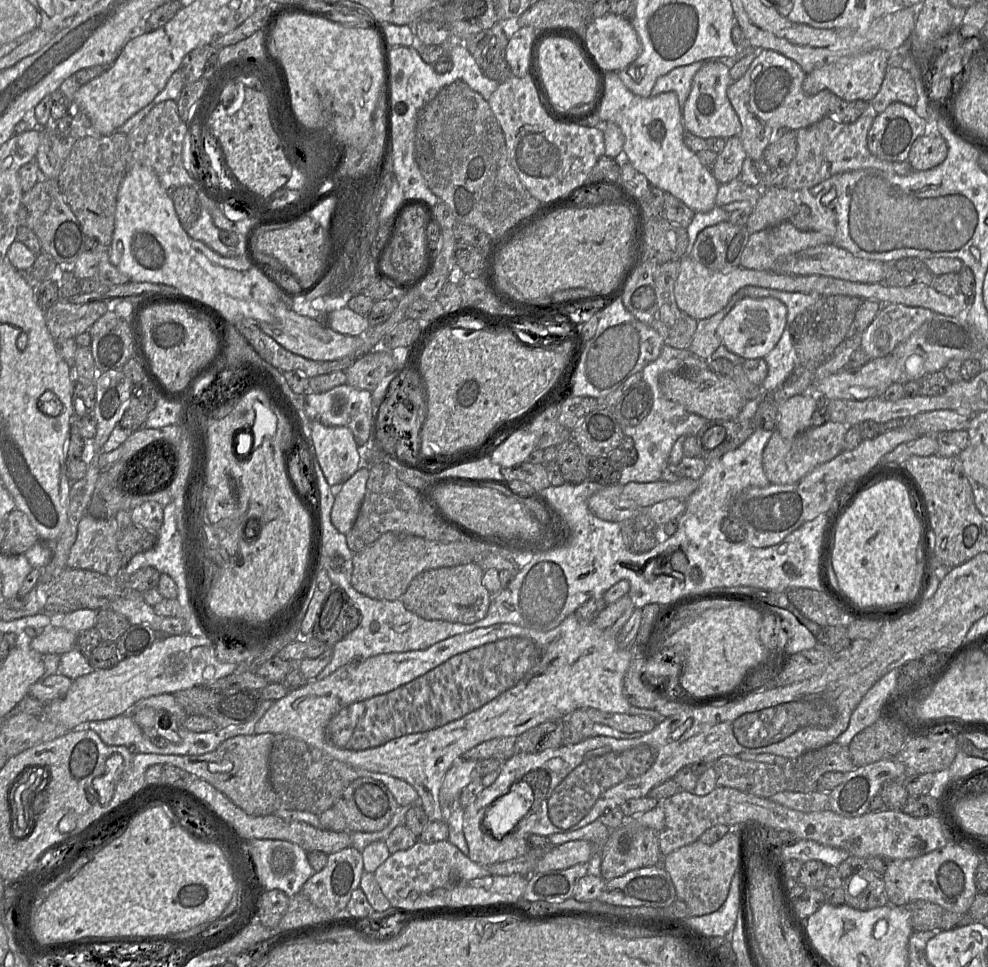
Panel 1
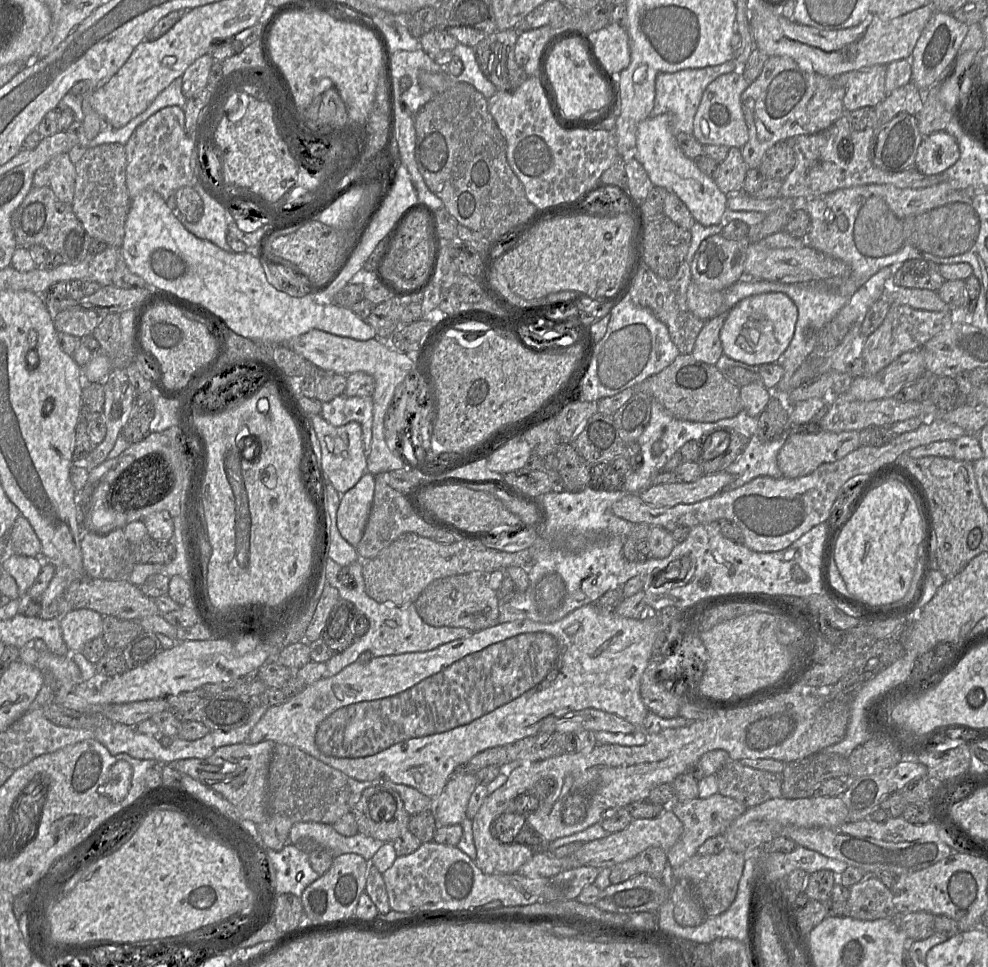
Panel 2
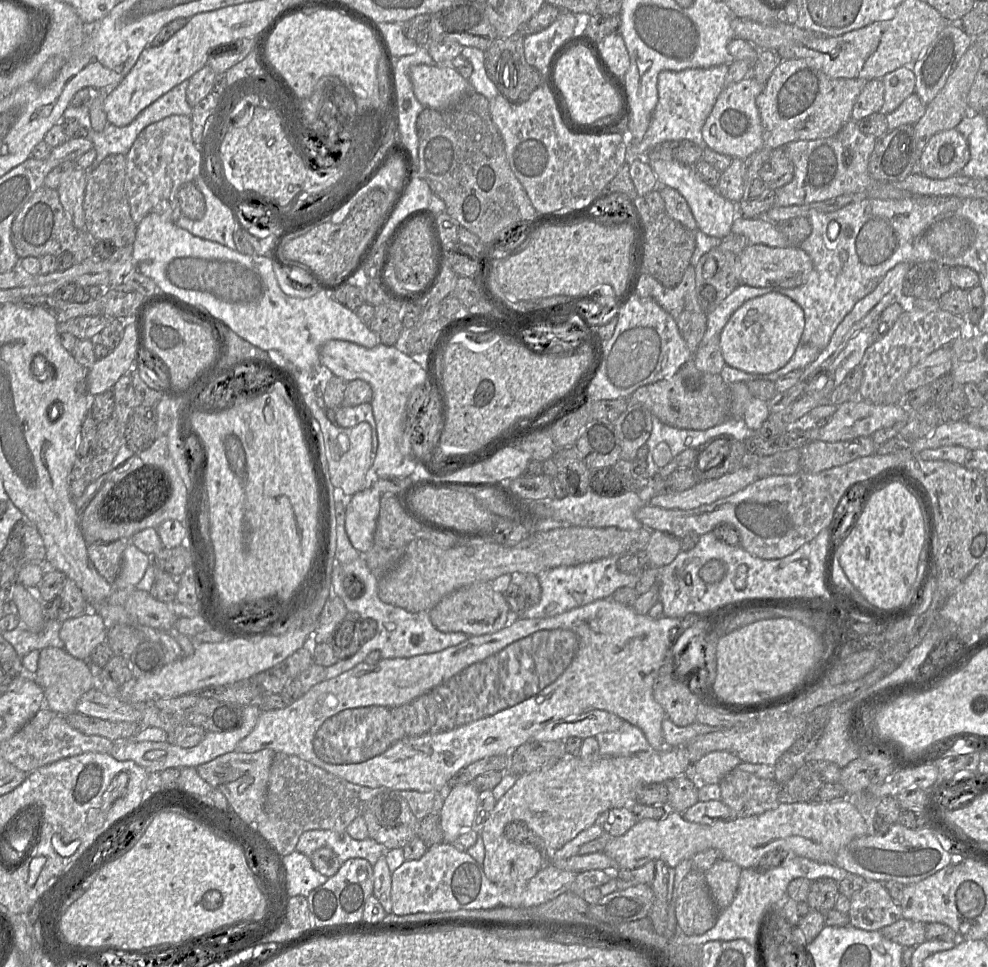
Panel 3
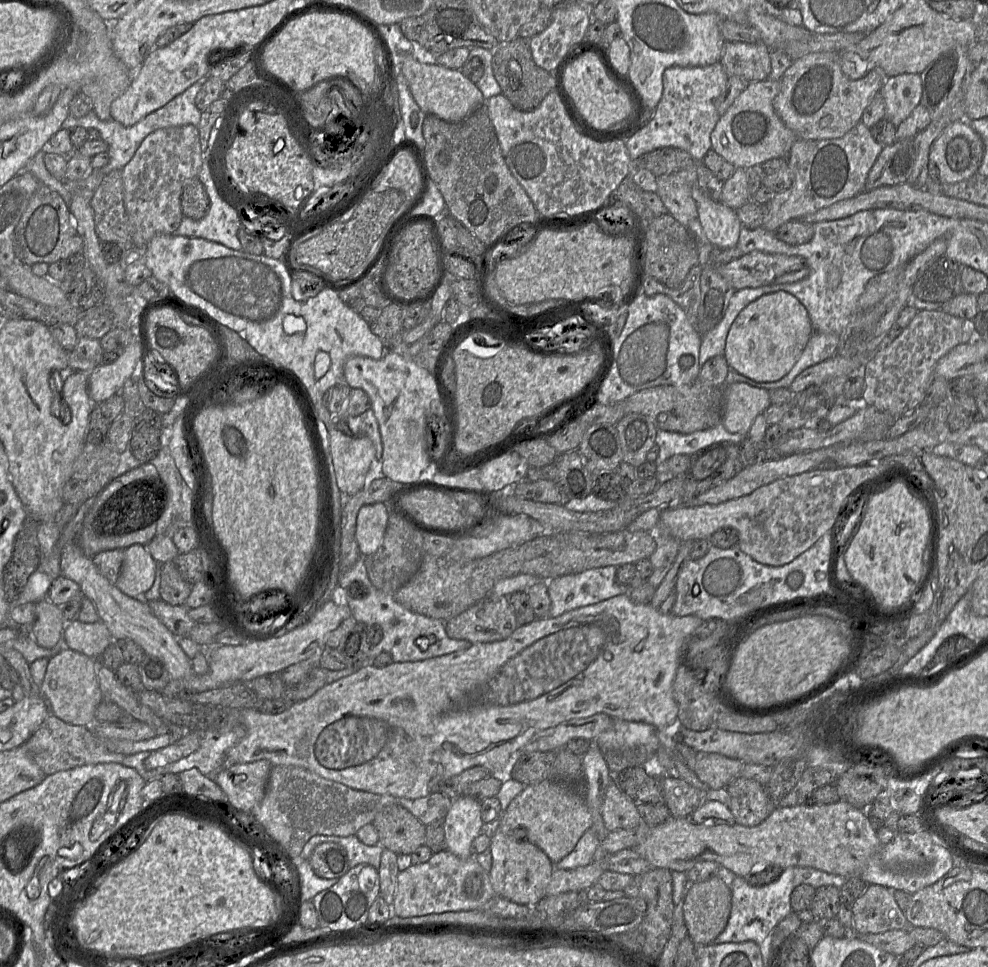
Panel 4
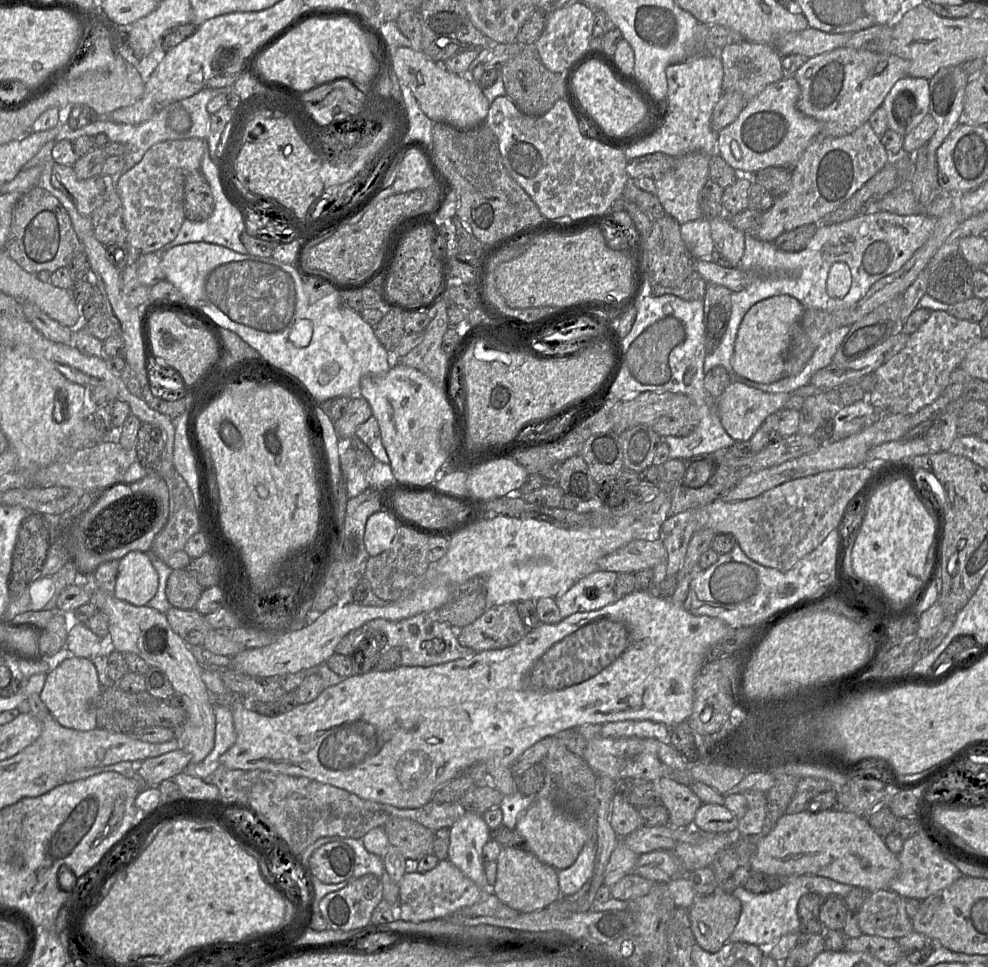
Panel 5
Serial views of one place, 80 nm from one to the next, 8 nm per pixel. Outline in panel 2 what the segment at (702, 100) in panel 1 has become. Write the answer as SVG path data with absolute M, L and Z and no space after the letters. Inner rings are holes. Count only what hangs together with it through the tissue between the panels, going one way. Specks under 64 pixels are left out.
M741 71L723 74L712 81L703 92L693 121L693 136L702 145L724 145L742 149L749 139L741 96L750 85Z

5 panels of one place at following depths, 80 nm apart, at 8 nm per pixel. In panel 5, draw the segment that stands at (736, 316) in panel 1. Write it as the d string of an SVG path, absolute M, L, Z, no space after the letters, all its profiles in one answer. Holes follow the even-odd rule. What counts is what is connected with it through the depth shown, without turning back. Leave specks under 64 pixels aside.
M789 295L773 296L754 304L745 314L737 333L732 357L733 372L761 384L784 378L787 353L804 312L802 303Z

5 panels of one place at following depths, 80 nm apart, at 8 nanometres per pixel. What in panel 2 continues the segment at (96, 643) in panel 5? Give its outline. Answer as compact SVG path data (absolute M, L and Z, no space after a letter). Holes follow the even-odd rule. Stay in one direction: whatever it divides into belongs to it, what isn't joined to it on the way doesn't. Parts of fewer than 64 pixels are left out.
M71 609L60 620L63 641L70 653L81 652L90 640L102 636L103 616L90 609Z

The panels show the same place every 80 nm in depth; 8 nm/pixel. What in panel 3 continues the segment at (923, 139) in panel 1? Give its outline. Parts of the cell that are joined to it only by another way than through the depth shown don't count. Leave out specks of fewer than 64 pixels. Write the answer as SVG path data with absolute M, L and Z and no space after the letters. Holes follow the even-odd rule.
M956 129L932 136L919 162L919 173L931 179L945 179L961 172L970 159L966 139Z

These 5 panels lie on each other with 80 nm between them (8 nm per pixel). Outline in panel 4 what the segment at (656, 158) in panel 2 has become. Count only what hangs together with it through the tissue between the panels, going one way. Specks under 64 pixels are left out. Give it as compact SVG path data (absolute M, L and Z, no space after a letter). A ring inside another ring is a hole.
M698 178L692 197L697 206L697 218L711 244L721 249L735 248L742 228L736 210L706 196L698 186Z

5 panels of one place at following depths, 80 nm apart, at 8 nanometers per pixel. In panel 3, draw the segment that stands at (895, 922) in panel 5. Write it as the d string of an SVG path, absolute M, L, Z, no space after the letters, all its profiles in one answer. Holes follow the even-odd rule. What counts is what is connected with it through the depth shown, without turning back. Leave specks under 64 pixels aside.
M879 881L866 885L850 898L850 925L865 931L879 931L903 918L897 905Z

